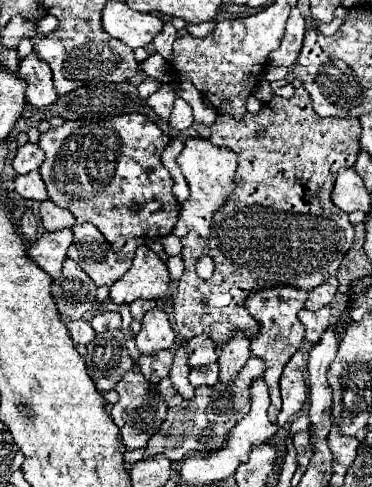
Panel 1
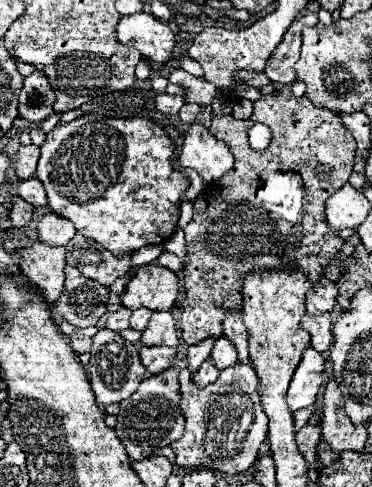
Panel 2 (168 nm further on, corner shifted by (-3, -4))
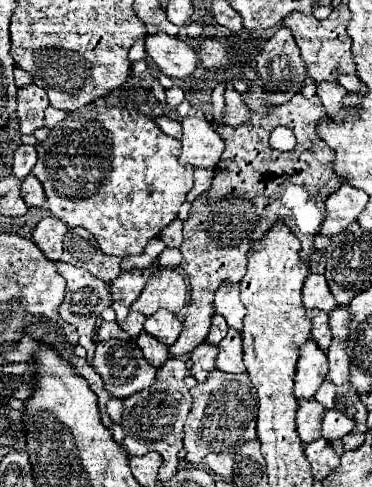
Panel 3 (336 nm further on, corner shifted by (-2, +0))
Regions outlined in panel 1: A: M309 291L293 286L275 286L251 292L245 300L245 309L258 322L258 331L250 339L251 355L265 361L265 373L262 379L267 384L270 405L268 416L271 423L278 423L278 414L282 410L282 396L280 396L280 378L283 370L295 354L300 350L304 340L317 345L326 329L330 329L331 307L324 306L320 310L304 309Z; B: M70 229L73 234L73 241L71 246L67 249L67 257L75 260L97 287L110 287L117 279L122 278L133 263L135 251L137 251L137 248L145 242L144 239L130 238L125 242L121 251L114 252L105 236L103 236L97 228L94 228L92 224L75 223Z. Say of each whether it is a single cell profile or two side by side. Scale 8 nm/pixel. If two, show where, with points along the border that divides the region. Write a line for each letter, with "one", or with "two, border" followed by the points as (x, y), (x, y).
A: two, border (303, 309), (297, 314), (297, 317), (304, 328), (304, 339)
B: one

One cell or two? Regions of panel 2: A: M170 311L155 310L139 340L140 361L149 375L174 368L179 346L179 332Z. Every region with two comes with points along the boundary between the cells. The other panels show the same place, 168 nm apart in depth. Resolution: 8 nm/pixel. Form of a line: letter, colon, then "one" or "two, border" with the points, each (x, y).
A: two, border (140, 345), (168, 345), (175, 349)

